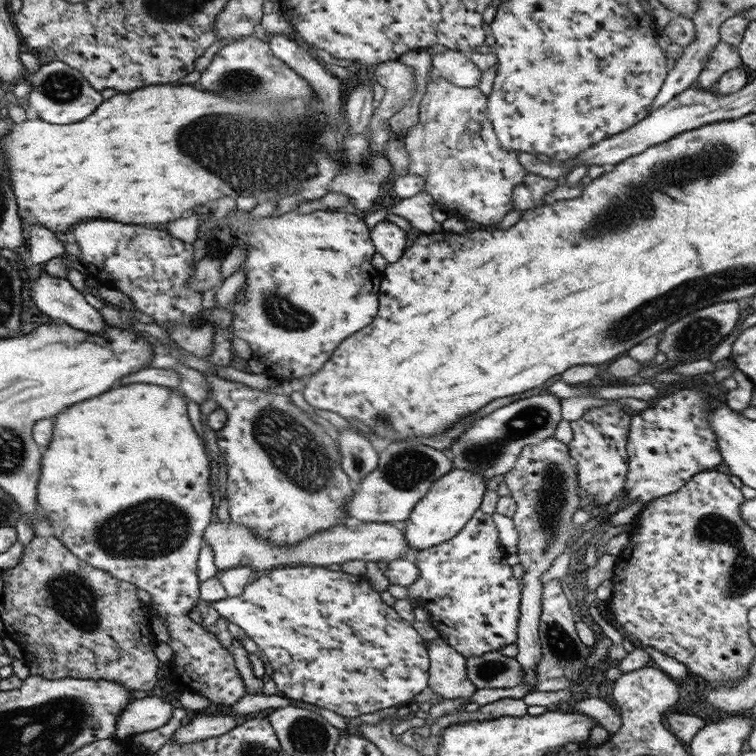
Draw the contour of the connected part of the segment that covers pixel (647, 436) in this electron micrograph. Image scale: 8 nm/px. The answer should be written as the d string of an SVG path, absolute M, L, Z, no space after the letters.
M698 387L681 389L675 394L664 396L652 407L632 413L628 426L629 470L625 491L633 503L649 503L666 494L677 492L694 475L711 471L722 462L716 433L708 421L710 395Z

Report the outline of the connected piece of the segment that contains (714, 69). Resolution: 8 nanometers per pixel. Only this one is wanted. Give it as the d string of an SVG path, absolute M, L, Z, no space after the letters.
M722 40L714 46L707 64L697 78L698 88L707 90L714 86L725 72L743 66L738 52L737 46L730 45Z

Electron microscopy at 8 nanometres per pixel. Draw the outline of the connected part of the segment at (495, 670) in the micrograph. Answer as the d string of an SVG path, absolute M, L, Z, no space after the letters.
M498 651L466 657L468 678L476 688L512 688L522 684L522 664Z

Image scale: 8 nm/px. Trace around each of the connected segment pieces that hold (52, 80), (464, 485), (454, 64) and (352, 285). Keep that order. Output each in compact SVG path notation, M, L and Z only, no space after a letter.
M47 57L38 72L26 74L24 79L30 80L32 86L31 92L25 96L28 97L28 104L34 108L34 111L36 110L36 114L39 114L41 119L52 124L80 122L104 102L104 96L87 81L82 72L52 58Z
M453 469L433 483L428 493L416 504L409 518L404 521L403 536L406 545L413 549L412 554L433 548L441 544L448 544L456 537L464 525L480 509L486 483L480 475L468 470Z
M448 49L432 57L432 68L448 82L462 88L478 87L482 71L476 67L467 54Z
M232 210L224 217L217 219L214 226L208 226L203 236L199 233L198 237L208 238L206 241L208 258L220 259L220 255L218 255L220 250L228 252L234 246L246 248L246 259L241 264L241 270L247 272L247 280L243 284L243 288L246 288L246 295L244 295L242 301L238 301L238 303L234 301L234 309L232 310L233 333L238 338L242 338L244 342L248 342L250 350L253 352L253 357L263 362L268 368L267 372L272 373L273 376L292 379L299 379L300 377L310 378L311 375L322 368L322 365L332 356L332 352L334 352L334 349L340 342L368 326L377 315L379 309L379 284L383 278L383 273L375 270L374 266L372 266L375 246L361 213L348 210L317 210L312 213L303 214L293 210L282 213L282 215L273 213L269 217L250 217L250 211Z

